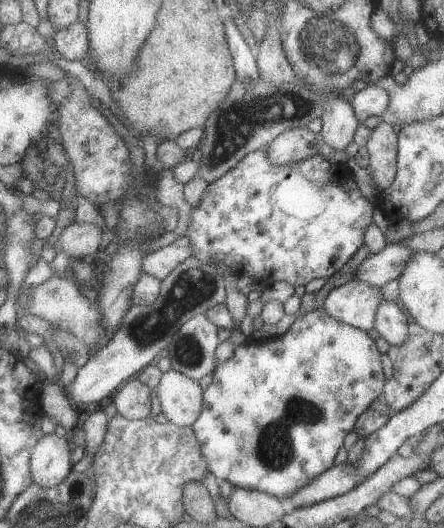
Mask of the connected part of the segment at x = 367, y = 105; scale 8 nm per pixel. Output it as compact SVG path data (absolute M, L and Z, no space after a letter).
M368 84L359 92L349 93L348 100L358 123L371 116L385 117L389 107L387 91L374 84Z

